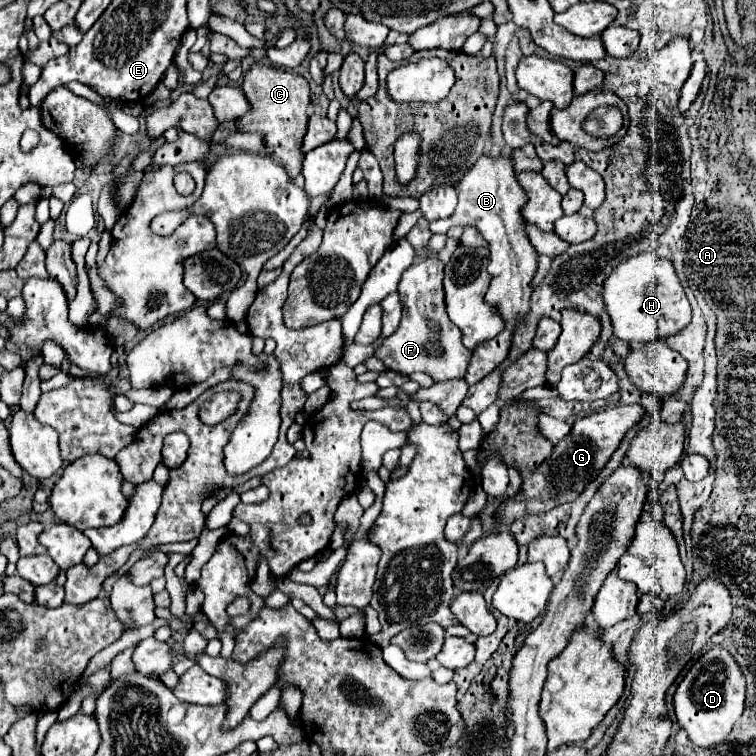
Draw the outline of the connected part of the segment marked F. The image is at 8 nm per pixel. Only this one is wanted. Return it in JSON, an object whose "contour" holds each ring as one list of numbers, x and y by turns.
{"contour":[[440,259,420,261,404,271,404,277,398,285,400,301,404,307,402,321,396,333,392,333,392,337,386,337,374,353,384,363,386,369,402,375,422,371,428,373,434,379,434,383,464,377,472,351,464,349,462,333,446,313,442,279,444,279,444,263]]}

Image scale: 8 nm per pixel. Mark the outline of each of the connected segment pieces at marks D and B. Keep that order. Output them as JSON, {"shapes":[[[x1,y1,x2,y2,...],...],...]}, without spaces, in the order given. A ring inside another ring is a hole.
{"shapes":[[[714,647,704,653,686,673,684,681,678,685,674,695,676,719,688,733,690,741,702,749,712,749,724,743,742,717,744,691,746,679,734,657,724,647]],[[482,153,476,159,476,165,462,177,458,185,458,207,452,217,430,221,428,229,432,233,446,233,454,225,474,225,482,237,488,241,490,249,490,265,488,273,492,275,490,289,484,297,488,305,492,305,504,323,522,323,530,313,530,295,532,295,532,279,538,271,538,253,528,241,526,221,522,209,526,205,526,193,516,181,516,171,512,165,512,155,492,157,490,153]]]}

